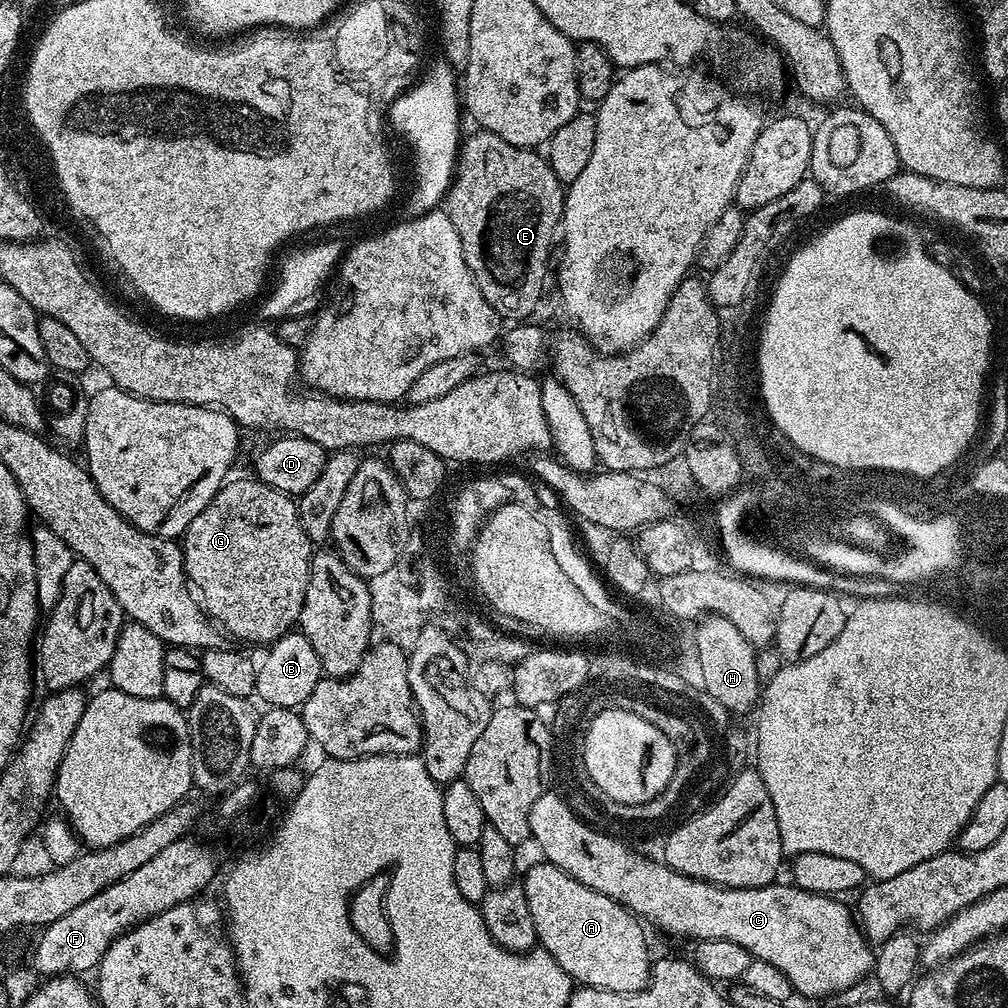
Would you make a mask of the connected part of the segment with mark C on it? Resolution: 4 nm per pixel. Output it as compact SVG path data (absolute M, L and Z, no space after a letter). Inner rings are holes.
M547 792L542 798L538 798L538 802L534 802L534 810L530 810L530 830L532 831L532 840L534 844L544 851L543 859L547 863L558 866L566 874L570 874L578 882L582 882L586 886L590 886L590 890L598 890L598 894L606 894L611 900L615 900L620 896L620 904L627 908L633 916L643 918L649 925L657 924L664 932L669 932L672 936L689 936L692 942L709 940L710 938L726 938L726 942L738 942L738 946L742 946L742 950L749 952L755 959L762 962L770 962L773 966L778 966L778 970L782 970L782 974L786 974L786 978L790 978L793 993L804 996L832 996L835 992L844 992L847 988L852 988L864 975L871 973L874 968L874 948L868 943L868 938L864 934L863 928L860 927L857 917L843 904L843 899L837 898L832 894L823 892L810 892L807 887L800 886L795 888L792 884L783 884L777 882L767 884L761 888L723 888L717 884L707 884L704 880L695 880L694 877L687 876L681 872L675 872L672 868L666 870L657 864L644 864L639 861L639 857L634 857L630 850L621 847L621 843L613 840L604 840L597 832L591 832L588 826L576 824L576 820L572 816L568 816L568 808L563 808L559 799L555 797L554 792Z

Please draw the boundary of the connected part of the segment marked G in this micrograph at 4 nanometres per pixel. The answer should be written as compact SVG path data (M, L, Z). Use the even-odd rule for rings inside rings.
M255 478L229 479L220 487L218 494L214 494L206 510L190 522L182 537L182 547L185 577L194 585L205 613L227 635L229 632L236 640L267 646L288 633L299 621L312 569L314 542L302 526L300 509L293 497Z

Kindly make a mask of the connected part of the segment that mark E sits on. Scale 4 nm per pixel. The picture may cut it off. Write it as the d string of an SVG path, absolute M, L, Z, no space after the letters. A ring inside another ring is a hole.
M476 130L473 136L465 135L459 147L459 156L456 159L455 176L448 188L448 193L442 201L443 211L447 212L450 222L454 222L454 230L458 230L458 238L462 242L462 254L466 258L466 266L472 271L476 285L482 290L486 302L497 314L508 322L524 322L528 315L540 304L544 296L544 279L548 276L548 259L552 256L552 239L557 239L558 229L564 218L564 194L566 188L554 174L551 164L539 151L519 148L502 138L498 134L490 134L483 130Z

